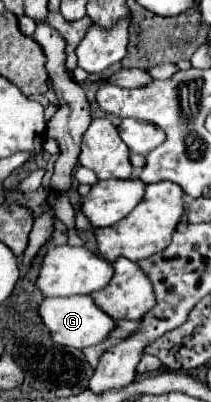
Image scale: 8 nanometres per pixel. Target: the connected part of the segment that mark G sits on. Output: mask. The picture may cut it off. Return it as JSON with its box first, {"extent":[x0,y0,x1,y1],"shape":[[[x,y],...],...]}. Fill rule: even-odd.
{"extent":[39,296,115,350],"shape":[[[69,296],[69,298],[45,298],[39,306],[39,314],[43,324],[49,328],[51,338],[61,346],[73,346],[77,350],[101,344],[113,330],[115,320],[107,316],[91,296]]]}

